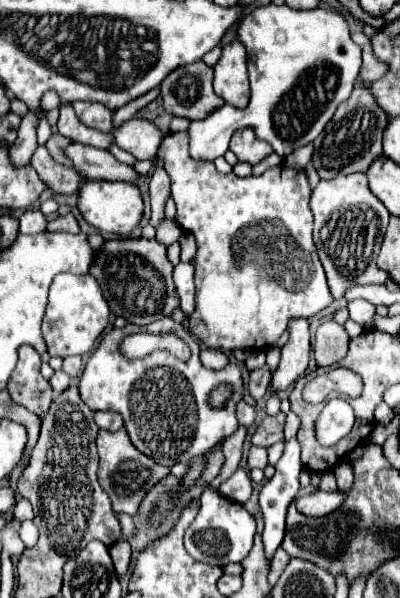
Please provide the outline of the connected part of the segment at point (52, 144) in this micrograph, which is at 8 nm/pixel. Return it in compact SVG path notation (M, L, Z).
M52 134L51 137L46 142L45 146L49 150L49 152L53 153L53 158L60 158L60 163L63 165L67 165L67 167L71 167L71 161L65 157L64 149L68 145L70 145L73 141L71 141L67 137L63 137L61 134Z

